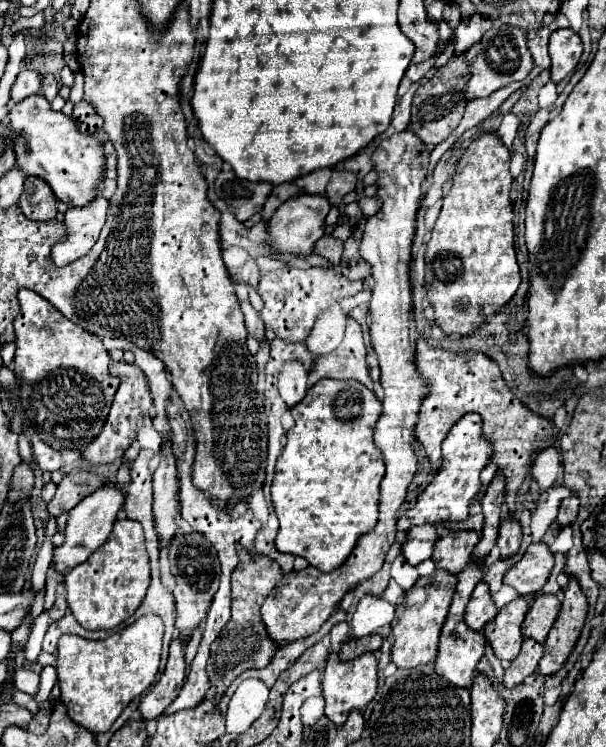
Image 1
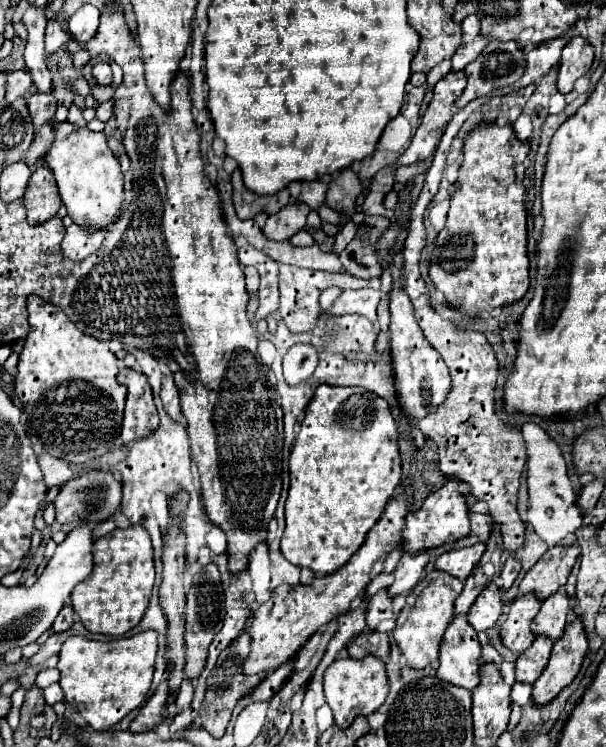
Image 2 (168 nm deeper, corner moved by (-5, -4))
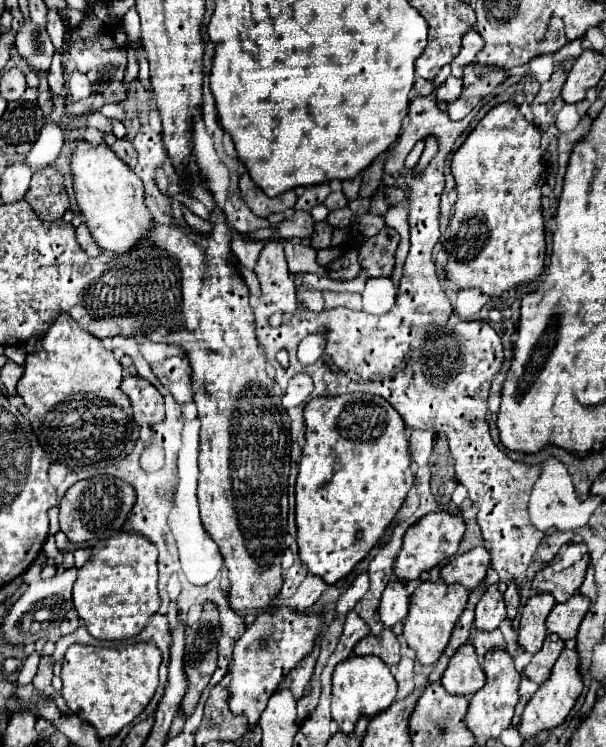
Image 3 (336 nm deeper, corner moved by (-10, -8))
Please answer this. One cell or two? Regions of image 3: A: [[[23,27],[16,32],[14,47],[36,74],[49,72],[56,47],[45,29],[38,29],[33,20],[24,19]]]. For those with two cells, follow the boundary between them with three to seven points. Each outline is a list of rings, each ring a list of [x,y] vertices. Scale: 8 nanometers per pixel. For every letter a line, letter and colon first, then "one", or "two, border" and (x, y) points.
A: one

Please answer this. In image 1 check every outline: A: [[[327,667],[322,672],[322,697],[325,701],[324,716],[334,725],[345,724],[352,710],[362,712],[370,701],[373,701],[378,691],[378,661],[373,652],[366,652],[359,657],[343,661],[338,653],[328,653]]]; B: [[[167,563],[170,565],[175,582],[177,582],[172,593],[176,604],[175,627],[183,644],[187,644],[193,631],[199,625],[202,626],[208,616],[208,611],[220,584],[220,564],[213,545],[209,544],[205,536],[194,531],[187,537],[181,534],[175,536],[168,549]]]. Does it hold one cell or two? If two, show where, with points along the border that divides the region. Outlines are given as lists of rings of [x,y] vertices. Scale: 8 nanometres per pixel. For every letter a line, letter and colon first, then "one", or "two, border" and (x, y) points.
A: one
B: one

